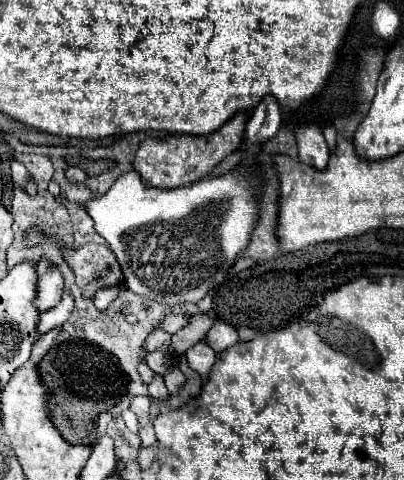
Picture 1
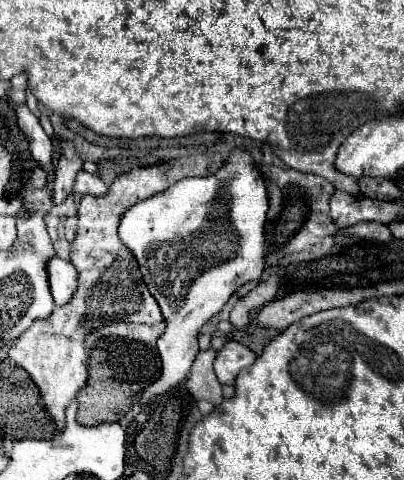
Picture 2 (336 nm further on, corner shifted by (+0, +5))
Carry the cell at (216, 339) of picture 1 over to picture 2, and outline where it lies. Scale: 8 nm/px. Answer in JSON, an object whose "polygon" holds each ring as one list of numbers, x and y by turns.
{"polygon":[[228,342,216,356,214,360,214,372,216,372,216,378,220,384,228,384,228,386,234,386,234,380,238,376,238,372,244,368,244,366,250,366,252,362,256,360,256,354,246,348,244,344,240,342]]}

